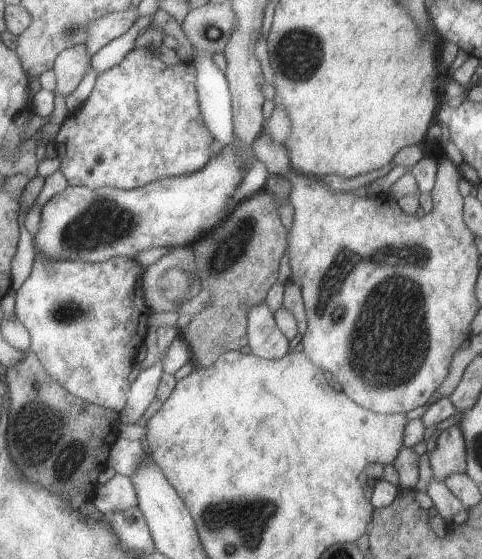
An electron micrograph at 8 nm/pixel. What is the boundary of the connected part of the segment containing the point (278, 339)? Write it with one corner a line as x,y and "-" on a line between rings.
266,302
248,310
247,335
251,352
260,358
280,360
290,352
290,341
278,328

